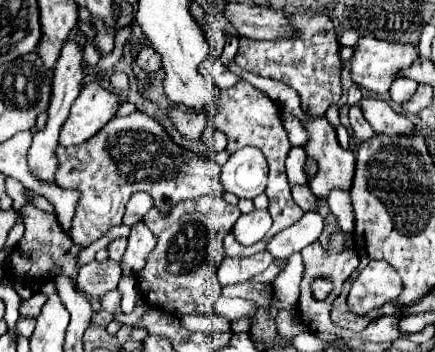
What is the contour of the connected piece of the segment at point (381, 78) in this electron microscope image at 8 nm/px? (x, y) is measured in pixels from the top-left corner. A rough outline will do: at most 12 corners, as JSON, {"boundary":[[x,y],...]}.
{"boundary":[[363,36],[353,48],[353,82],[389,91],[417,46]]}

